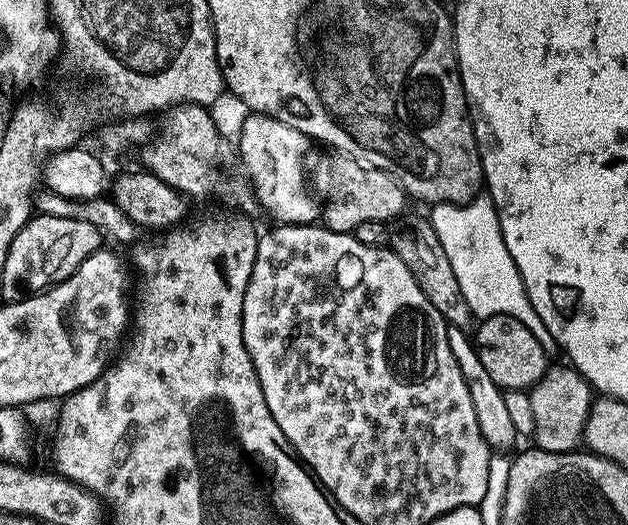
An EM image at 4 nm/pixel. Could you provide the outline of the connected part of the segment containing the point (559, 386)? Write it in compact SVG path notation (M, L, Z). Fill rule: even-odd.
M549 365L542 380L530 393L531 411L534 412L534 430L531 437L539 449L546 452L571 454L581 449L588 413L592 410L594 391L587 380L571 365Z

